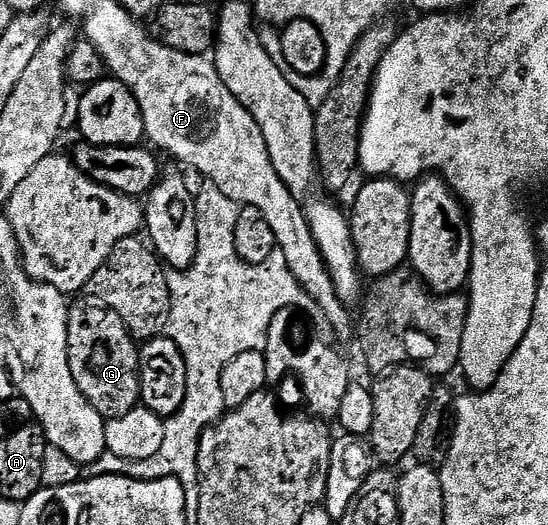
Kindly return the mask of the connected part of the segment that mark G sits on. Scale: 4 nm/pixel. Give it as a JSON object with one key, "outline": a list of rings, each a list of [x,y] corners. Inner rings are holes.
{"outline":[[[99,302],[87,303],[73,303],[68,309],[66,346],[70,374],[100,416],[121,416],[141,403],[138,344],[114,309]]]}

